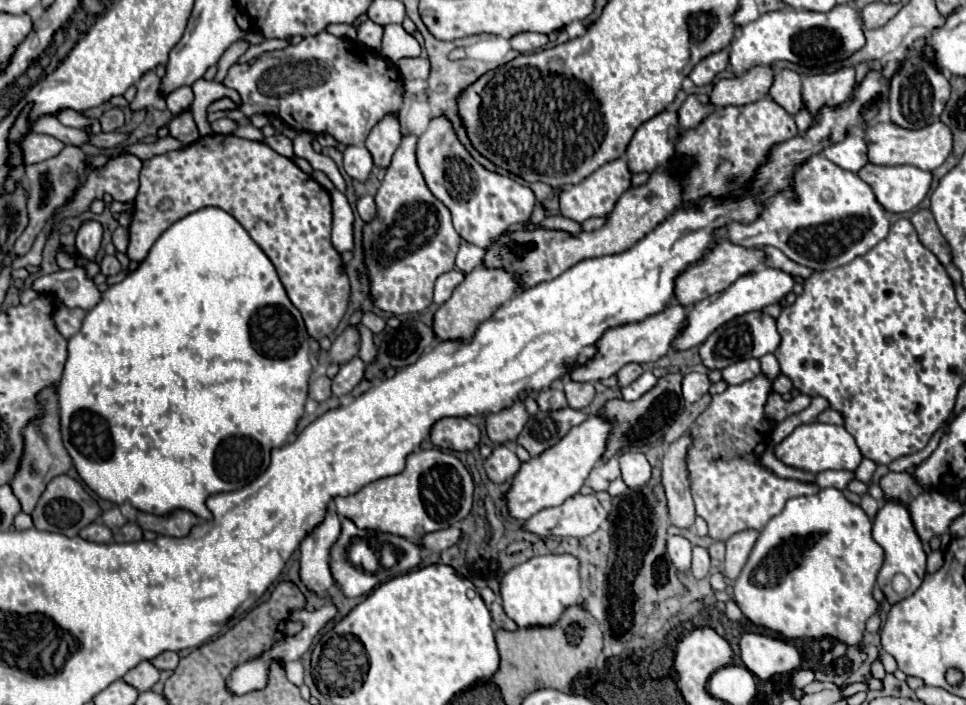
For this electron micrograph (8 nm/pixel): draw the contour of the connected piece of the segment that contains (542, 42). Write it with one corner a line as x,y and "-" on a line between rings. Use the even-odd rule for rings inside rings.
520,32
514,38
510,38
510,46
516,52
522,52
522,54
540,50
540,48
546,46
546,42
548,42
548,36
546,34
536,34
536,32

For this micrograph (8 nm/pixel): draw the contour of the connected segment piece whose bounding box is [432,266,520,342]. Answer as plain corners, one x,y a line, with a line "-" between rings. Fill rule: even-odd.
482,266
474,268
470,274
466,274
464,282
452,292
452,296
436,310
432,320
436,340
468,340
468,336
476,332
476,324
480,324
480,320
488,320
488,316
492,316
500,304
508,302
518,288
520,284
516,282
516,276
506,270
484,270

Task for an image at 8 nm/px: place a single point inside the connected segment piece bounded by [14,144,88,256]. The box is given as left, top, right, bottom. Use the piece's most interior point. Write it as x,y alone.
51,182

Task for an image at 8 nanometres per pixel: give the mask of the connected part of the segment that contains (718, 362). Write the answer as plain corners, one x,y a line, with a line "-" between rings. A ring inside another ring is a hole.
748,312
730,322
722,328
714,330
698,348
702,364
708,370
724,370
728,364
746,360
746,358
760,358
768,352
774,352
780,344
780,334
776,332
776,320
764,312

